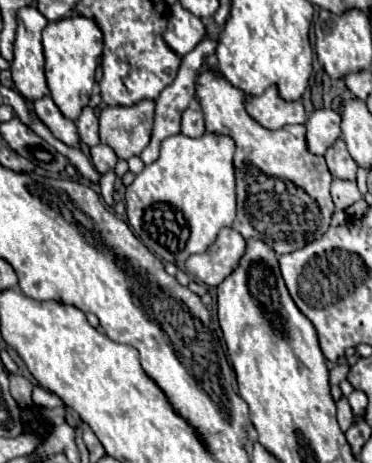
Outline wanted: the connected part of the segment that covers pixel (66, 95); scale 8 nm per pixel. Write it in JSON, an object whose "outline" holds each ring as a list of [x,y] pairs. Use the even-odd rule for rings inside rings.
{"outline":[[[65,17],[57,23],[49,23],[43,31],[43,53],[45,53],[45,77],[49,85],[51,99],[59,111],[77,121],[83,107],[89,103],[93,85],[95,85],[95,67],[101,61],[103,51],[103,33],[97,23],[87,17]]]}

